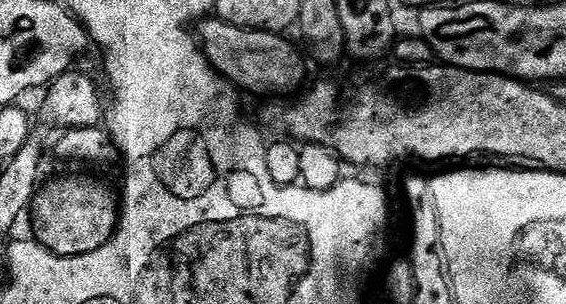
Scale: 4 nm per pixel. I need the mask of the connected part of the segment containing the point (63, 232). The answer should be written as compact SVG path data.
M63 175L46 183L47 180L36 190L29 208L30 234L34 242L40 243L46 251L71 259L75 255L93 253L112 239L119 226L121 210L116 192L114 195L105 184L87 175Z

